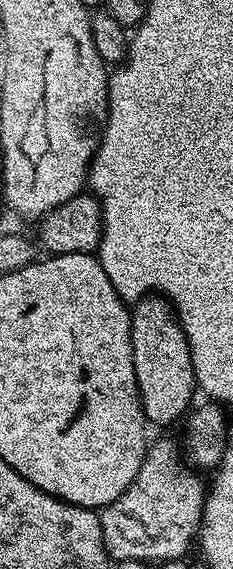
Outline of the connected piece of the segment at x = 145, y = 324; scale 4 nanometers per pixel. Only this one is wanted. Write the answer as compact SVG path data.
M146 296L136 303L131 310L131 321L129 324L129 335L131 336L131 348L133 349L133 363L135 364L135 380L137 387L141 393L141 407L145 409L145 417L150 423L153 422L157 426L169 426L172 422L180 423L182 419L189 414L191 410L191 403L189 401L193 398L193 390L195 394L195 387L197 386L197 378L193 375L193 361L191 360L191 352L189 351L189 341L183 332L181 323L177 321L177 316L173 312L173 307L169 305L168 301L161 296Z

